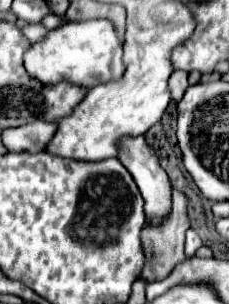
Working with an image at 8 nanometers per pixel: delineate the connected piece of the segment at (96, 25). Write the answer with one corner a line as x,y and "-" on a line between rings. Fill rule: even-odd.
92,19
80,23
70,21
46,33
42,41
32,43
24,53
24,67
34,79
40,79
40,83
44,85
66,81
90,89
98,83
122,77
122,43
116,37
114,25
108,19

